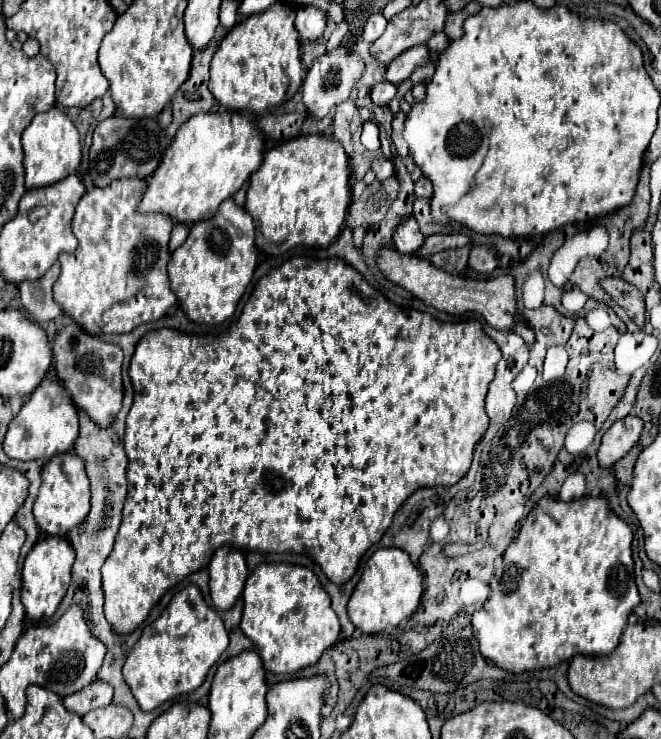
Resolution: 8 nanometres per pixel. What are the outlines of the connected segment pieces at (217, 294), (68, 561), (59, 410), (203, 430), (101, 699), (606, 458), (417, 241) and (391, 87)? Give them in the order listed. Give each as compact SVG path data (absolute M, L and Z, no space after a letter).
M232 198L224 200L212 218L190 226L188 238L176 248L168 262L168 278L182 312L198 324L220 324L236 312L236 306L252 280L256 268L252 216L236 206Z
M46 536L44 540L36 542L36 546L28 554L24 568L22 568L22 604L30 620L50 618L56 612L70 584L72 562L74 562L74 554L66 538Z
M48 374L32 392L32 396L22 404L18 416L10 422L4 438L4 452L16 460L36 460L40 464L46 464L52 456L72 450L78 432L78 410L68 390L64 388L64 382Z
M292 258L270 270L256 284L240 318L228 328L228 332L212 338L211 344L210 338L170 328L148 332L136 344L128 370L134 386L134 404L128 412L124 434L124 449L128 456L128 496L112 554L102 566L104 612L112 630L116 634L134 632L148 618L152 606L164 592L182 582L186 576L206 568L212 554L224 544L232 544L242 550L308 554L320 564L322 572L334 584L348 582L356 574L366 550L382 538L392 524L398 506L414 490L426 486L452 486L466 476L476 442L488 430L484 400L500 356L498 344L484 332L476 318L444 324L426 312L400 308L372 288L342 258Z
M94 680L84 690L64 698L64 706L80 716L84 716L86 712L90 712L94 708L108 706L110 702L112 702L112 686L102 680Z
M626 416L616 420L610 430L602 436L602 444L598 448L600 468L612 468L620 458L624 458L630 448L638 442L642 432L642 420L636 416Z
M410 214L410 216L402 216L400 224L396 226L394 230L394 246L400 250L400 252L408 252L408 254L416 254L418 248L422 246L424 242L424 236L422 232L418 230L418 222L416 218Z
M378 82L372 90L370 90L370 98L374 104L378 106L388 106L388 102L396 96L396 84L392 82Z

